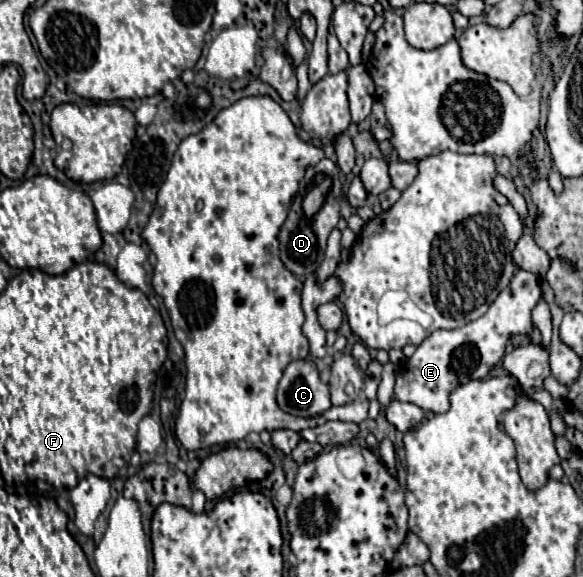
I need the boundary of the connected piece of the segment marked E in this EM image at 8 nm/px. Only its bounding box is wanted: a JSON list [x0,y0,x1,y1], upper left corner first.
[394,270,540,412]

